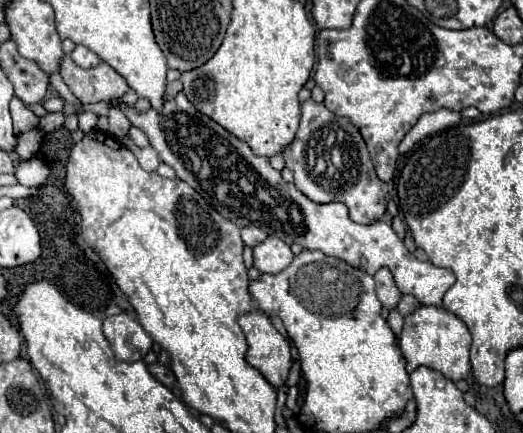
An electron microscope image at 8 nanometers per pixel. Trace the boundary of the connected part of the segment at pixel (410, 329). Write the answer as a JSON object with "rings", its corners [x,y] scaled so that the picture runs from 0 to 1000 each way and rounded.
{"rings":[[[803,704],[792,723],[784,723],[772,737],[772,760],[761,778],[761,797],[776,824],[776,852],[780,861],[795,857],[799,848],[818,848],[826,857],[845,861],[853,875],[876,880],[891,875],[899,861],[899,764],[868,723],[857,723],[853,714],[830,709],[830,704]]]}

